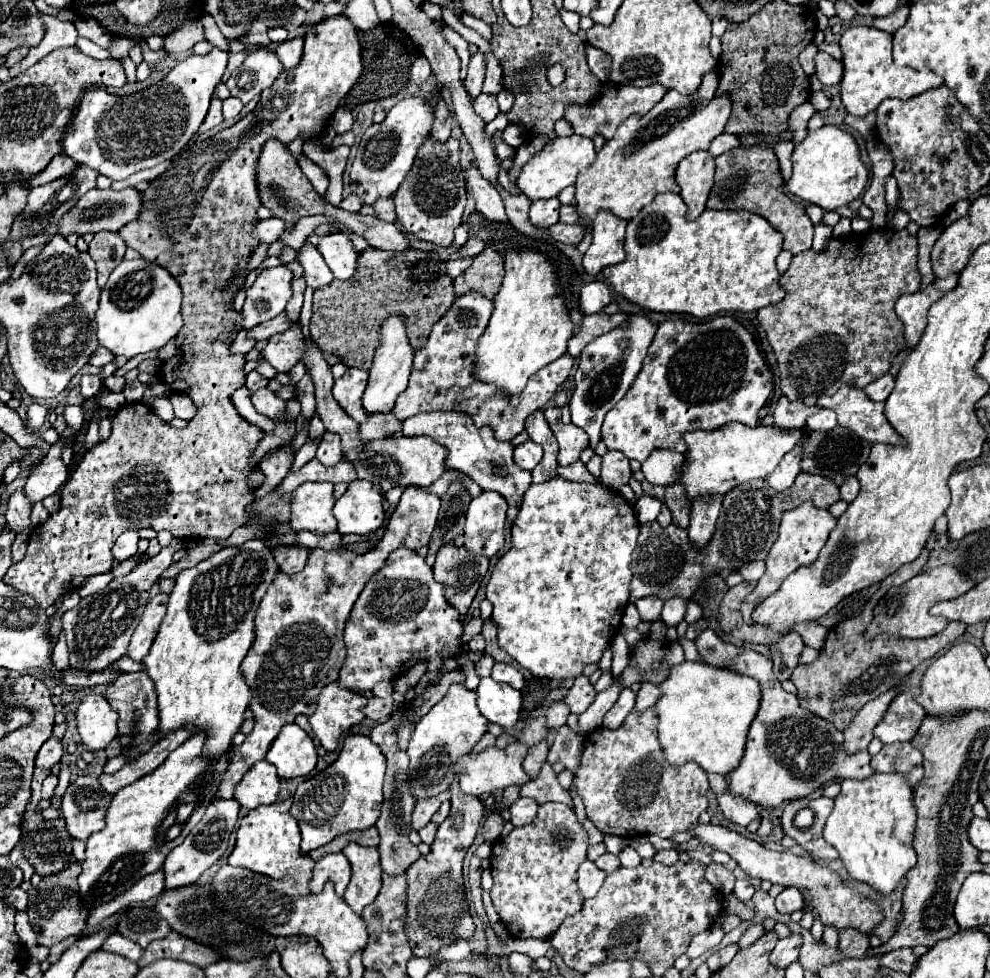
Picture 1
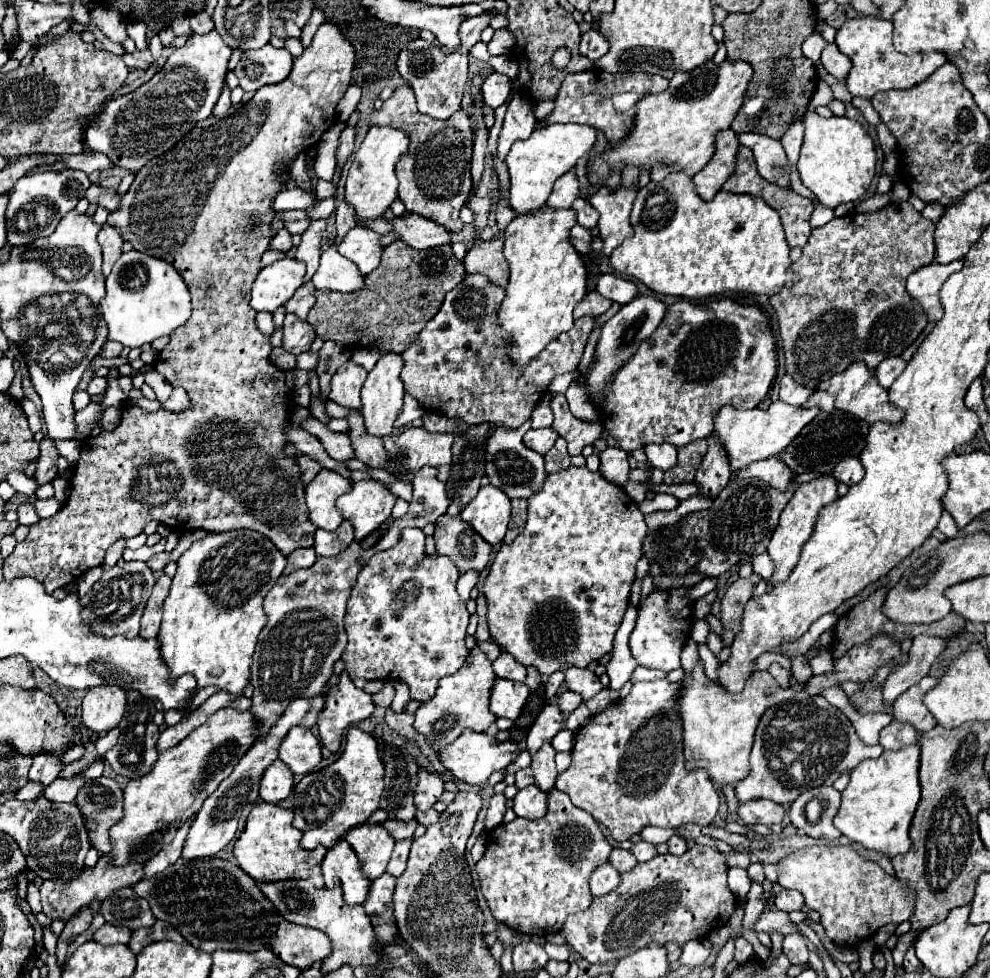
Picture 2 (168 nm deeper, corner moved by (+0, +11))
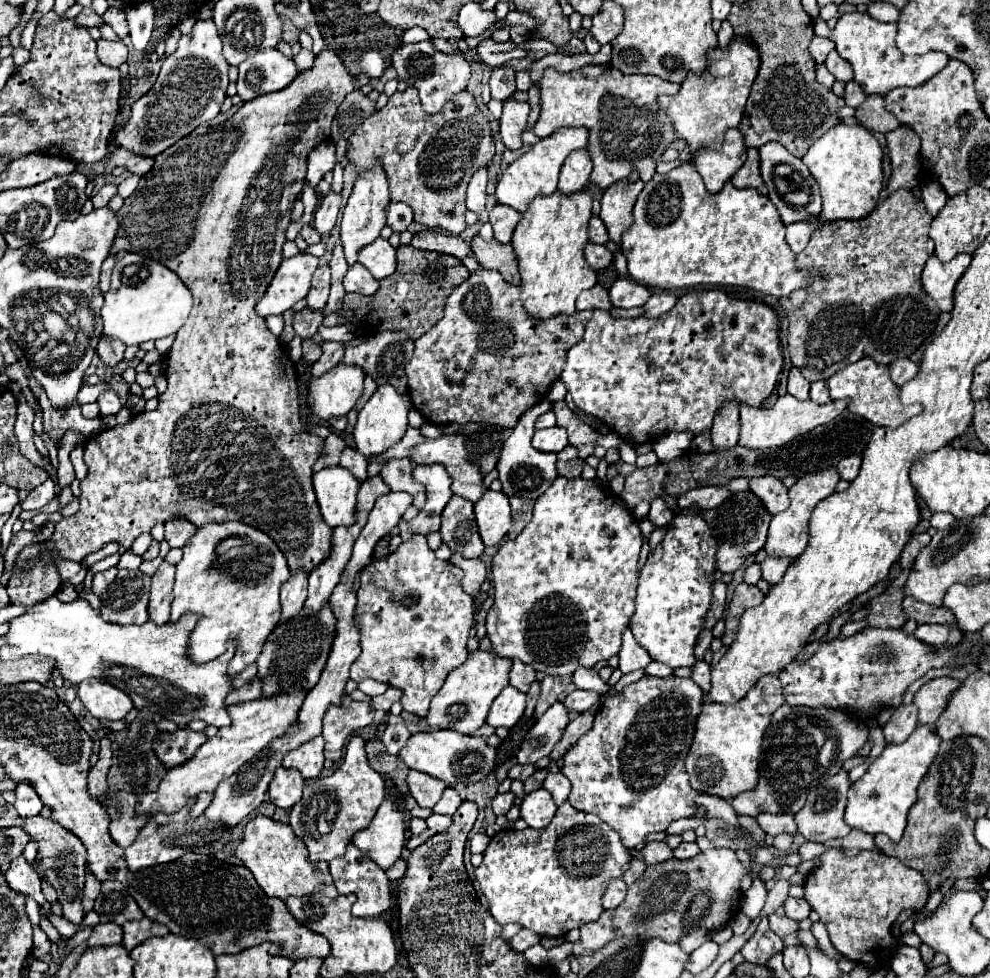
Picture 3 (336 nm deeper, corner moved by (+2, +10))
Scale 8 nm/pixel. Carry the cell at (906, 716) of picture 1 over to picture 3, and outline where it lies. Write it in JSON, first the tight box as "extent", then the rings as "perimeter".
{"extent":[913,677,961,725],"perimeter":[[[939,677],[939,679],[925,683],[917,691],[915,701],[913,701],[919,707],[919,723],[935,725],[935,721],[947,707],[949,695],[955,693],[955,689],[959,689],[959,685],[961,685],[961,681],[947,679],[947,677]]]}

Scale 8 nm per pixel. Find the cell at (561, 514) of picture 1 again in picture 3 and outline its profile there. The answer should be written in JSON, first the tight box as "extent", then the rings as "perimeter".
{"extent":[487,477,643,675],"perimeter":[[[557,477],[535,501],[531,523],[493,557],[495,605],[487,615],[487,633],[493,651],[501,657],[521,659],[535,671],[547,675],[571,675],[573,663],[595,667],[599,661],[617,655],[623,629],[629,627],[633,615],[641,543],[643,535],[639,525],[619,497],[605,493],[597,481]]]}

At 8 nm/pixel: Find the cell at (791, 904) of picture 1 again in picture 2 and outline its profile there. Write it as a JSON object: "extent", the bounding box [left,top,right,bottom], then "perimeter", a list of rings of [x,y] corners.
{"extent":[775,890,803,912],"perimeter":[[[781,890],[775,896],[775,906],[783,912],[793,912],[793,910],[801,910],[803,908],[803,896],[797,890]]]}

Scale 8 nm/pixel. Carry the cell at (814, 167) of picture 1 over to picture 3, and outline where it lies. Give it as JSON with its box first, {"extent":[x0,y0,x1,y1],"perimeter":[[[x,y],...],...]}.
{"extent":[803,123,883,223],"perimeter":[[[839,123],[809,147],[803,163],[809,167],[811,175],[821,187],[821,223],[831,223],[837,219],[863,219],[877,207],[883,189],[883,149],[865,127],[849,127]]]}

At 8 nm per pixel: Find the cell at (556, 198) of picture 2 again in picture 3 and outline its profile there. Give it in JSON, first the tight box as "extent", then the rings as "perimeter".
{"extent":[559,149,593,193],"perimeter":[[[579,149],[567,157],[563,163],[561,175],[559,175],[559,191],[563,193],[575,193],[587,187],[589,175],[593,169],[593,161],[587,153],[587,149]]]}

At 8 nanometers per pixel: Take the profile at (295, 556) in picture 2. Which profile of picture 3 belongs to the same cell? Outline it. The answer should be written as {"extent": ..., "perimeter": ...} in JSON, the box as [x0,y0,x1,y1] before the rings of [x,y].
{"extent":[281,571,307,623],"perimeter":[[[299,571],[295,575],[291,575],[291,579],[281,587],[281,607],[283,607],[283,615],[281,615],[281,623],[293,619],[307,597],[307,573]]]}

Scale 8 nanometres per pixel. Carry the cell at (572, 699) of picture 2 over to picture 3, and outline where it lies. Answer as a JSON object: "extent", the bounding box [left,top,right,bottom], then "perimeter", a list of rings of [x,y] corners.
{"extent":[563,689,601,713],"perimeter":[[[573,689],[567,699],[563,701],[565,707],[573,713],[583,713],[587,709],[591,709],[593,705],[597,705],[601,699],[599,693],[591,693],[591,691],[583,691],[583,689]]]}

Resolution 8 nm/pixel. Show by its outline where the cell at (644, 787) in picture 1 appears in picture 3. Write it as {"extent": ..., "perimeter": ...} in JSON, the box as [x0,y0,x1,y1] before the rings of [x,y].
{"extent":[561,675,705,849],"perimeter":[[[645,675],[641,677],[637,683],[631,683],[627,685],[623,691],[619,691],[617,695],[613,695],[611,699],[607,699],[599,711],[595,713],[595,721],[593,721],[593,727],[579,737],[579,741],[565,753],[563,757],[563,769],[561,773],[571,781],[573,789],[571,789],[571,795],[569,795],[569,803],[579,809],[579,811],[585,811],[585,813],[595,813],[597,817],[601,817],[601,821],[605,821],[611,829],[615,829],[621,837],[623,837],[623,843],[629,847],[629,849],[635,849],[637,843],[641,843],[647,835],[651,833],[657,833],[657,831],[665,831],[673,821],[677,819],[683,819],[683,817],[697,817],[701,813],[701,809],[693,803],[693,799],[699,795],[691,785],[689,785],[689,777],[687,777],[687,771],[683,769],[685,765],[685,757],[689,753],[689,747],[691,747],[691,741],[693,741],[693,733],[695,733],[695,721],[697,721],[697,715],[699,715],[699,709],[705,701],[705,695],[703,691],[699,689],[699,685],[693,681],[693,679],[679,679],[675,675],[669,675],[665,679],[661,677],[651,677],[651,675]]]}

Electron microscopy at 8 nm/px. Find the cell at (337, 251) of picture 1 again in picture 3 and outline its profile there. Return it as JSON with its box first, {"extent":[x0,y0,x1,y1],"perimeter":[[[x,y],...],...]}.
{"extent":[359,239,395,279],"perimeter":[[[377,239],[359,251],[359,263],[363,263],[375,279],[395,273],[395,251],[385,239]]]}

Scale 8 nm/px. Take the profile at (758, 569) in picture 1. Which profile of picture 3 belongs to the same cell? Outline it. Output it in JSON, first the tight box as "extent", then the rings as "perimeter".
{"extent":[761,557,795,585],"perimeter":[[[767,557],[763,563],[761,563],[761,571],[763,571],[763,579],[769,583],[769,585],[775,585],[783,575],[785,571],[789,569],[789,565],[793,563],[795,559],[783,559],[783,557]]]}

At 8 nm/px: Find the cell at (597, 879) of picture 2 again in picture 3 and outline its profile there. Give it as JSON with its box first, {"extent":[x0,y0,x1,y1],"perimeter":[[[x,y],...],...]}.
{"extent":[603,879,627,909],"perimeter":[[[621,879],[609,881],[609,887],[607,887],[605,895],[603,895],[603,907],[605,907],[605,909],[615,909],[615,907],[619,907],[619,905],[623,903],[625,895],[627,895],[627,885],[625,885]]]}

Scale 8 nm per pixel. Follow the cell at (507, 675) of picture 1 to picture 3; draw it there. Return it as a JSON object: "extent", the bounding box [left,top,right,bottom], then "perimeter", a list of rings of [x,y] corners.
{"extent":[511,659,535,693],"perimeter":[[[515,659],[513,667],[511,667],[511,685],[515,689],[527,693],[533,681],[535,681],[535,669],[531,669],[531,665],[523,665],[519,659]]]}

